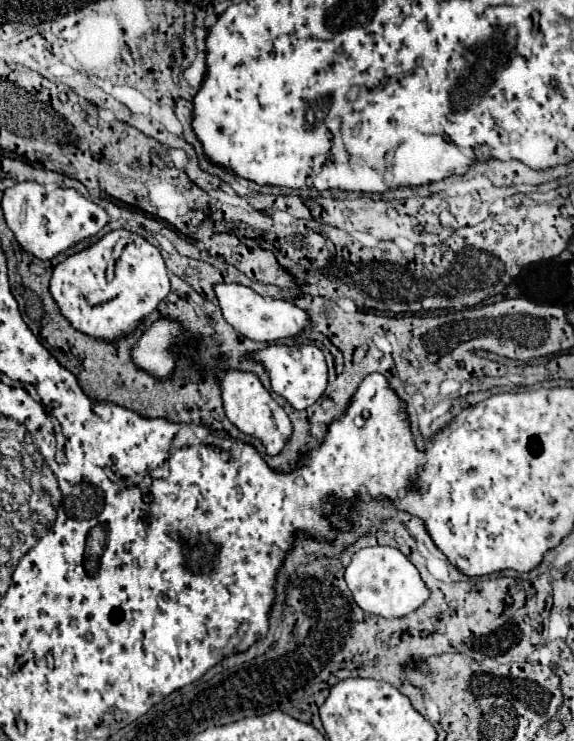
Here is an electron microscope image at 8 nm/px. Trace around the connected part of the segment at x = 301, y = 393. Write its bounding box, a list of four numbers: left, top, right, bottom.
[249,345,327,410]

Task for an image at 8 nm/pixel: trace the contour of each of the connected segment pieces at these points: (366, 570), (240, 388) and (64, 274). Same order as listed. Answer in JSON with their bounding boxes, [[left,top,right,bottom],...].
[[343,547,429,617],[221,369,293,455],[49,229,169,343]]

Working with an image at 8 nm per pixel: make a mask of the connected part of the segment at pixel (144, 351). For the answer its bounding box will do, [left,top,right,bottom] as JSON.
[133,319,179,377]

